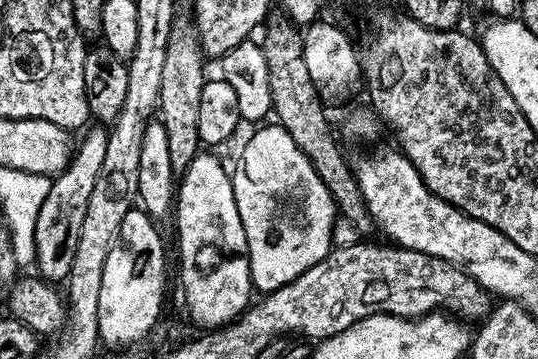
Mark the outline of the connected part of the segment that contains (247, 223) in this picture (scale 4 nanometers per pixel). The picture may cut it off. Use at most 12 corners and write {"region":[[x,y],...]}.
{"region":[[280,125],[231,178],[251,281],[268,293],[334,246],[339,216]]}

